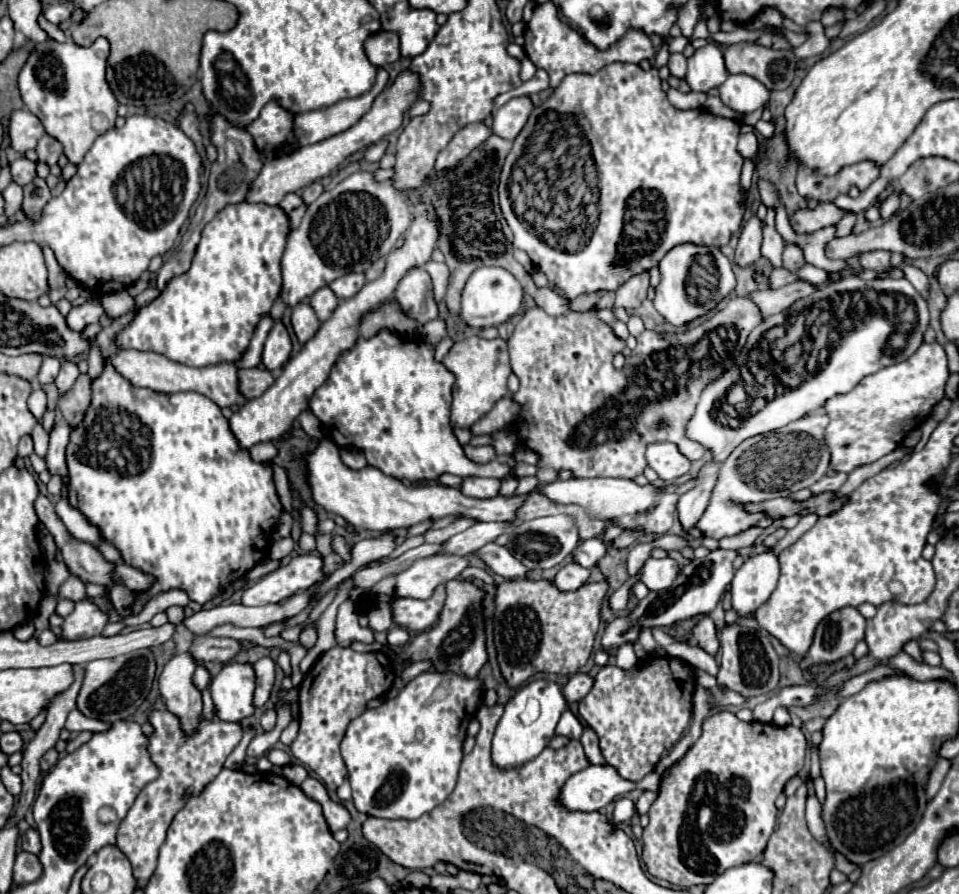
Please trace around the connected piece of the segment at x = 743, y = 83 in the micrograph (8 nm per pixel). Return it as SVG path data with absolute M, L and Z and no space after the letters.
M746 74L728 76L718 90L722 102L740 114L750 114L768 102L768 88Z

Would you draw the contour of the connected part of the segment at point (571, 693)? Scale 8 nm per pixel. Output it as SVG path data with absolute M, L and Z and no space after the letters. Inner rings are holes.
M574 674L574 676L570 676L568 684L562 688L562 694L564 694L566 702L568 702L568 704L580 702L580 700L590 692L592 682L594 682L594 680L592 680L592 676L588 676L588 674Z

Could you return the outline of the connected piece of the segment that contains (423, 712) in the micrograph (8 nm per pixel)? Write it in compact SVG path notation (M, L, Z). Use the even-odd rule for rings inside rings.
M422 672L396 698L354 718L342 740L342 758L360 812L376 818L414 820L442 804L456 786L468 722L482 706L484 680L456 672Z

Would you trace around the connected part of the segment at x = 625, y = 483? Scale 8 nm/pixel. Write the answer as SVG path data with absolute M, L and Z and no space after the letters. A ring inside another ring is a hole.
M570 478L570 480L556 480L554 484L542 486L540 492L544 492L550 500L560 504L578 504L584 506L586 512L594 518L606 518L622 528L644 528L652 534L664 534L670 530L670 522L676 514L678 494L664 494L660 488L654 486L638 486L632 480L622 478ZM650 504L656 504L654 512L648 512Z

